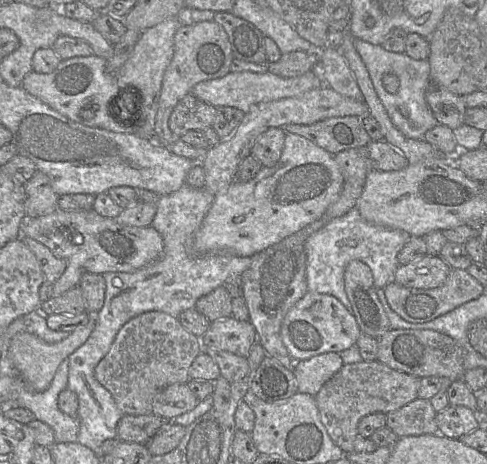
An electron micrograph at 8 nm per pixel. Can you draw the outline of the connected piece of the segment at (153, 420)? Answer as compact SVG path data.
M149 414L149 415L123 415L121 419L118 422L117 425L117 438L120 441L124 442L132 442L132 443L140 443L140 444L147 444L148 441L165 425L169 424L169 421L161 416L155 415L155 414Z

